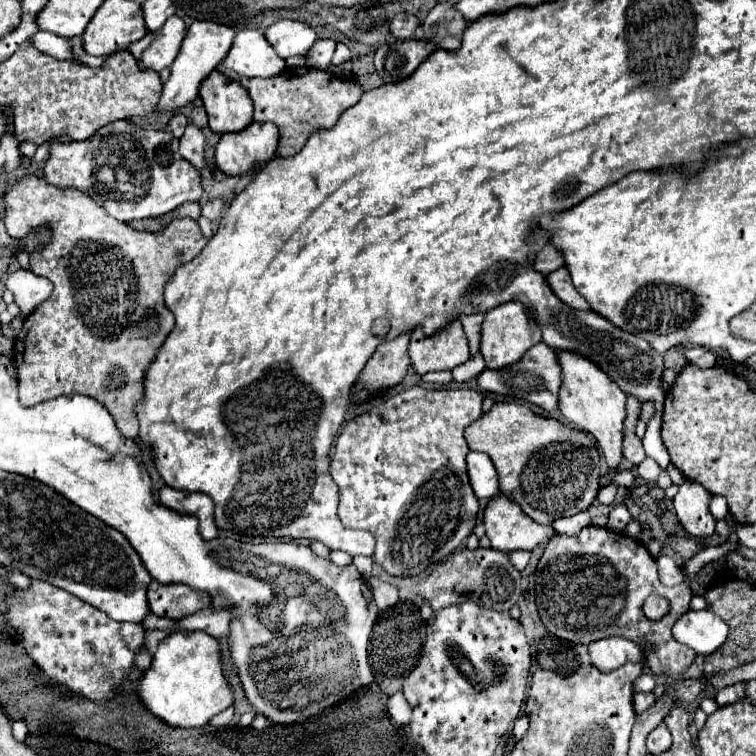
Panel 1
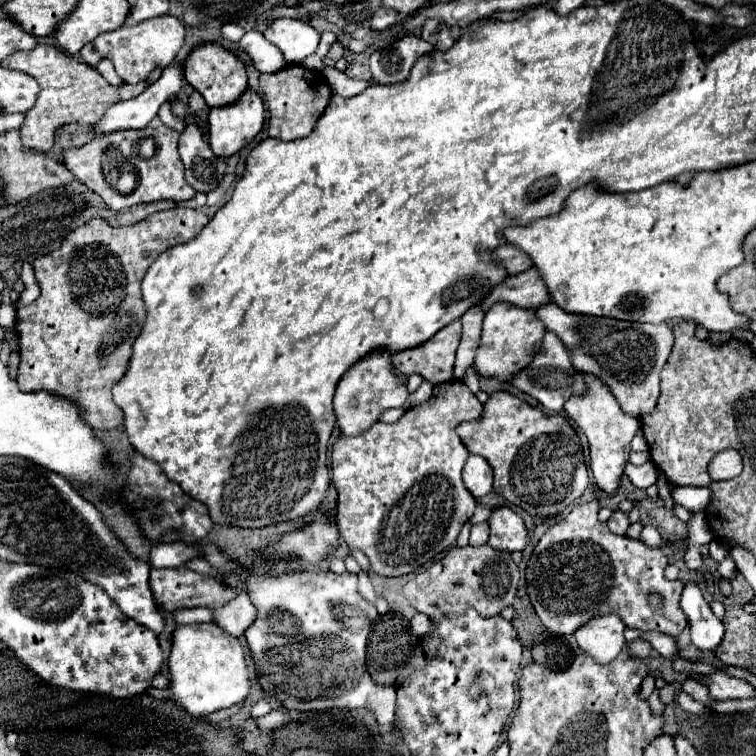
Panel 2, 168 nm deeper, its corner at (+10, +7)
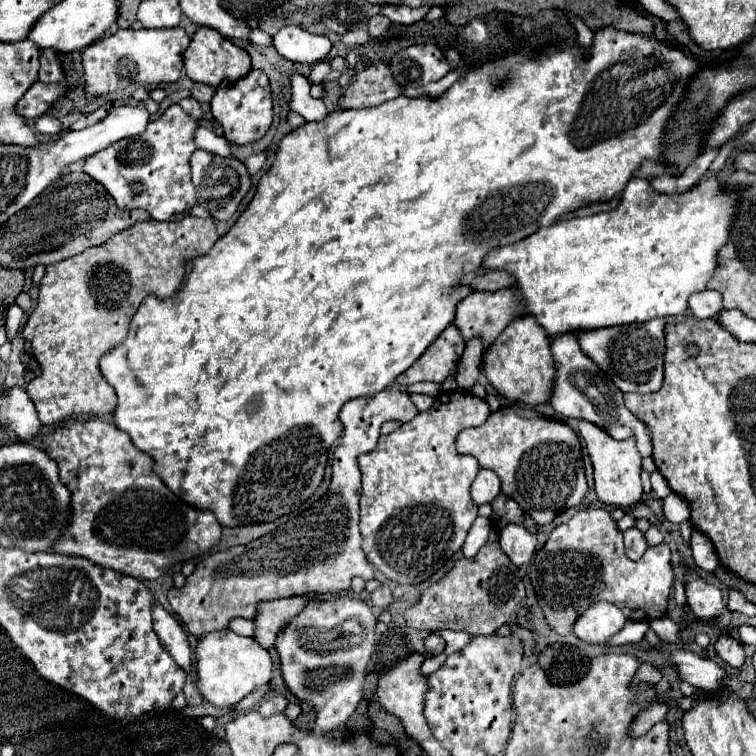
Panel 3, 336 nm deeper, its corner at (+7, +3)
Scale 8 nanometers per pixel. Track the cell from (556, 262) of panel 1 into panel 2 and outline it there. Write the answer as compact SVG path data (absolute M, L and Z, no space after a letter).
M501 245L497 247L497 251L493 253L493 261L497 265L501 265L507 275L517 275L525 269L531 269L531 261L525 257L523 251L519 251L517 247L511 247L511 245Z

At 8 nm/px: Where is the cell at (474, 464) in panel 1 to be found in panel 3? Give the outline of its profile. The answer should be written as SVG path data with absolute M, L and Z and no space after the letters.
M480 469L470 491L472 491L472 499L476 505L492 503L494 497L500 493L500 479L490 469Z

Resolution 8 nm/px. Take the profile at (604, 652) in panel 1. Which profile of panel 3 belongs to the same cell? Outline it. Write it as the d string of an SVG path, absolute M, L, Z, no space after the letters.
M596 603L580 615L578 623L574 625L574 633L588 645L606 645L610 637L614 637L626 619L624 613L612 603Z

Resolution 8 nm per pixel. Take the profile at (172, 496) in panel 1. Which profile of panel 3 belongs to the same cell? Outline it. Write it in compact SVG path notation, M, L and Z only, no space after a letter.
M92 419L86 423L72 421L44 437L44 443L48 455L58 463L60 481L72 493L72 523L68 531L60 539L56 539L52 551L62 555L86 557L96 565L110 567L132 577L156 579L162 573L170 571L174 565L202 555L218 543L222 527L218 525L214 513L196 509L180 501L156 475L154 459L136 449L130 437L112 423L104 419Z

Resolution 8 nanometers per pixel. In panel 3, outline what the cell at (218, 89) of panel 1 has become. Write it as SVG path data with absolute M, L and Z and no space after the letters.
M198 29L190 47L188 47L188 51L184 51L184 67L186 67L186 75L194 83L218 87L222 81L236 83L238 79L246 77L252 69L252 61L250 61L250 55L244 49L240 49L238 45L234 45L232 41L222 37L218 31Z

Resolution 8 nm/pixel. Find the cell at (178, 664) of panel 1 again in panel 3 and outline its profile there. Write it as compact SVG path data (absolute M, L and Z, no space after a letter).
M228 629L212 631L196 643L196 687L208 705L232 707L242 697L260 689L270 681L270 653L250 637L240 637Z

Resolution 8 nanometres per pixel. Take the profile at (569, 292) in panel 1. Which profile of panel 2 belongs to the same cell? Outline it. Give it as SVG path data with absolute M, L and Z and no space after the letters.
M535 269L503 279L503 283L493 287L491 293L479 303L479 307L483 311L489 311L489 307L493 307L493 303L497 301L507 301L523 309L537 309L551 303L549 291L545 289L541 275Z

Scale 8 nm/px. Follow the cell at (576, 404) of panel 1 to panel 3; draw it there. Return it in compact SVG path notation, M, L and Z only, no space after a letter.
M578 419L578 431L582 439L586 441L586 449L590 453L592 465L594 465L594 489L602 503L618 505L618 507L634 507L642 499L642 483L640 483L640 471L642 471L642 457L636 451L636 439L614 439L604 429L600 429L594 423L588 423L584 419Z

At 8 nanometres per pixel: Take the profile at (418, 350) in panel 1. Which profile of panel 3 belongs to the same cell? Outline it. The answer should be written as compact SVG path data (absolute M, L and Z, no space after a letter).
M448 325L444 329L444 335L424 351L424 355L408 369L404 375L398 375L398 385L412 385L418 381L436 381L444 383L450 373L454 371L462 351L464 351L464 337L456 325Z

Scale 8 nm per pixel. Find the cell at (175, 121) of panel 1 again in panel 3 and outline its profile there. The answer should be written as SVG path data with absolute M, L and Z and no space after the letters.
M192 97L180 101L180 107L182 107L190 117L194 117L194 119L200 119L200 117L202 117L202 107L200 107L200 103L198 103L196 99L192 99Z

